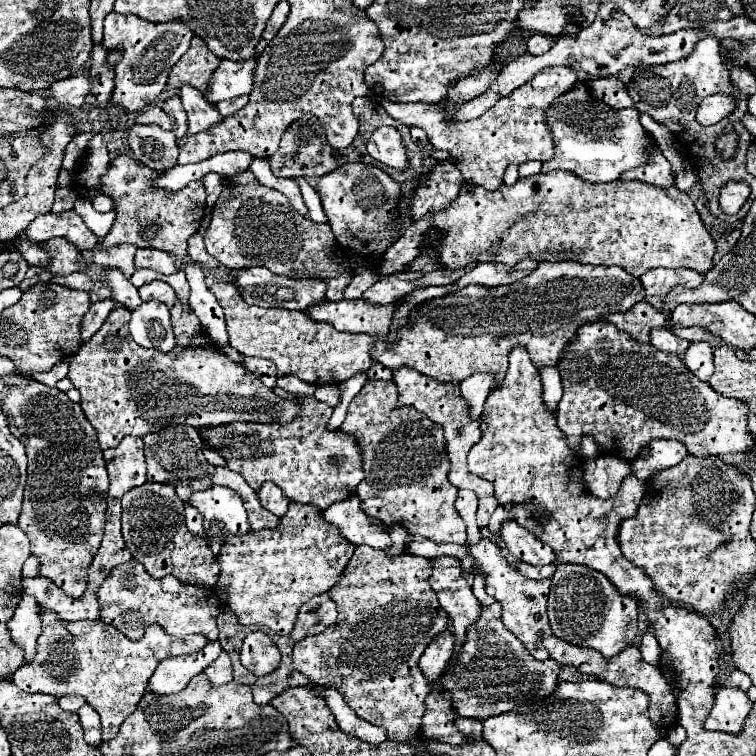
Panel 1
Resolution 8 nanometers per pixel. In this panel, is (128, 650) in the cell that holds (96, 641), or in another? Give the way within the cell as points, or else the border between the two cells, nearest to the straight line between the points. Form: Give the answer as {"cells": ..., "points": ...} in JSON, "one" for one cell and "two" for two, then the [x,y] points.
{"cells":"one","points":[[109,647]]}

